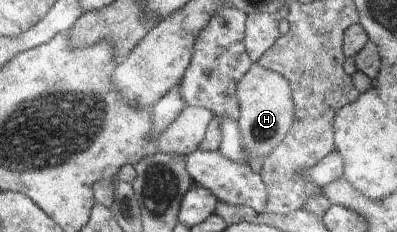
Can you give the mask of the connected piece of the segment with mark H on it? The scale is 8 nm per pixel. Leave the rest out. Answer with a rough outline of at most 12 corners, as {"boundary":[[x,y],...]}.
{"boundary":[[253,63],[238,126],[260,174],[294,122],[289,82]]}

